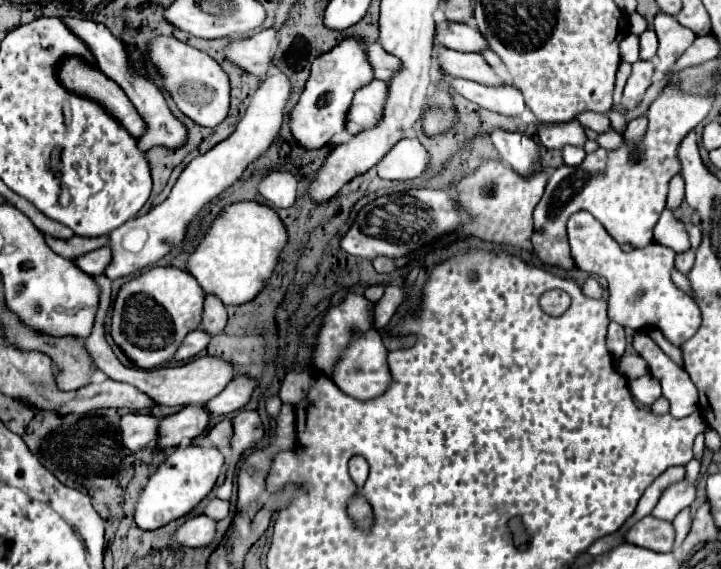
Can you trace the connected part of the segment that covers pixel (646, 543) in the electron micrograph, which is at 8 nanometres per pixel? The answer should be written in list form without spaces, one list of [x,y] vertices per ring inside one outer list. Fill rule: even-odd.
[[[646,516],[630,528],[630,532],[626,534],[626,542],[654,552],[670,552],[674,544],[674,534],[676,532],[672,522]]]

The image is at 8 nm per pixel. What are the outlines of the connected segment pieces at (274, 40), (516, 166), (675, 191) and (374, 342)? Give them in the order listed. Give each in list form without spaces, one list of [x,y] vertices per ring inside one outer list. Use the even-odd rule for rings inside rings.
[[[274,28],[262,30],[246,40],[236,40],[226,48],[226,58],[246,72],[256,76],[268,76],[274,66],[274,46],[278,44],[278,32]]]
[[[494,130],[490,134],[502,162],[508,164],[518,176],[532,176],[536,172],[536,160],[540,160],[540,146],[526,134]]]
[[[676,174],[668,184],[668,208],[676,208],[684,198],[684,180]]]
[[[376,328],[368,330],[366,334],[356,336],[350,342],[350,346],[342,352],[340,362],[334,368],[332,380],[344,394],[348,394],[356,400],[372,400],[388,390],[388,386],[392,384],[392,372],[388,368],[388,350],[382,344]]]

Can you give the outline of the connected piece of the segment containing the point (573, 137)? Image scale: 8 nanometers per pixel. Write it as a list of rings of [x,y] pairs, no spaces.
[[[566,122],[564,126],[538,124],[538,138],[542,146],[552,148],[552,150],[562,150],[564,146],[584,148],[588,140],[584,134],[584,128],[578,122]]]

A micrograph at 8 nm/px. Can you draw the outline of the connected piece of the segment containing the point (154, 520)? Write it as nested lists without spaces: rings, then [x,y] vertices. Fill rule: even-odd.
[[[186,446],[186,448],[176,448],[168,454],[166,462],[150,476],[146,488],[142,490],[136,510],[134,510],[134,520],[138,528],[142,530],[158,530],[172,520],[178,520],[192,512],[194,506],[198,506],[214,488],[220,470],[224,466],[224,456],[216,446],[204,448],[204,446]]]

